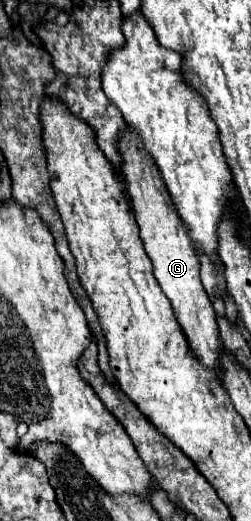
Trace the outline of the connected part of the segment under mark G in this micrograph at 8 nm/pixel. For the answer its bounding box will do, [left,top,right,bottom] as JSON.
[120,128,224,378]

